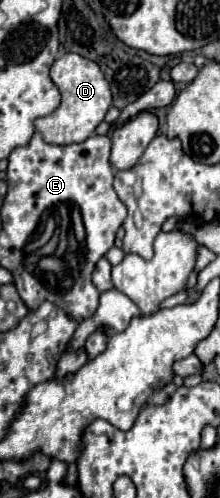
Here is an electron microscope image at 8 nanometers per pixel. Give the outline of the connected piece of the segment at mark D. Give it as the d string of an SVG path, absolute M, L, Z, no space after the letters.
M69 52L53 62L51 80L55 82L55 86L61 92L61 104L49 116L37 118L33 122L35 130L41 132L45 142L57 144L57 146L67 146L67 144L87 140L95 132L99 122L103 122L103 118L111 106L111 88L105 80L103 72L99 70L99 66L93 60L87 60L79 54Z

